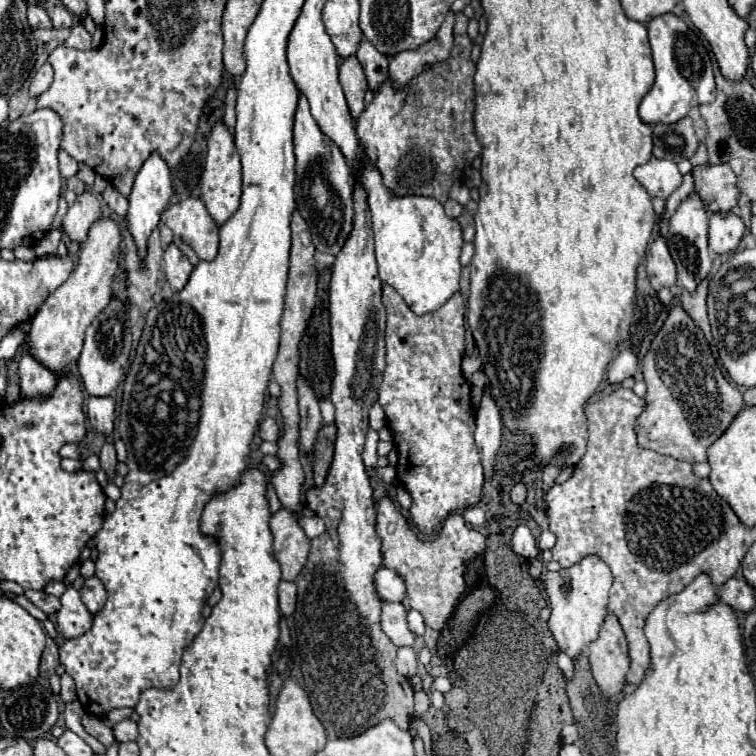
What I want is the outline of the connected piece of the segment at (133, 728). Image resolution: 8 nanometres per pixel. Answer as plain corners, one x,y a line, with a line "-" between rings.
123,720
119,724
115,724
115,738
119,742
131,742
137,738
137,724
133,720

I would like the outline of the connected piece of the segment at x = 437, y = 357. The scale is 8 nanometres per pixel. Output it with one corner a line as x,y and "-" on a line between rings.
383,284
383,306
387,312
387,366
377,402
385,410
387,426
395,434
399,450
397,476
413,498
413,506
409,510
411,522
421,532
431,534
451,512
477,504
483,488
483,466
473,442
475,420
471,420
471,388
461,372
461,358
465,350
465,304
457,292
439,310
417,316
395,292
395,288

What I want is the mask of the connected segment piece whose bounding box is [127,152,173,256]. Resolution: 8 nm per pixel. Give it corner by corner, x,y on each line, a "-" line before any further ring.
153,152
145,164
141,166
137,178
135,178
135,184
133,184
133,190
129,194
129,212
127,212
127,222
129,222
129,232
139,248
139,254
143,256
145,254
145,246
147,246
147,238
149,234
153,232
153,228
157,228
159,224
159,218
161,218
161,212
167,208
169,200
171,200
171,194
173,194
173,188
171,188
171,172
169,172
169,166
167,162
157,154

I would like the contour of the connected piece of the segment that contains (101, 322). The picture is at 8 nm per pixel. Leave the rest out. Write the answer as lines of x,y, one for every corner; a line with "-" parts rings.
113,298
107,308
91,322
85,334
85,346
77,360
77,368
85,390
91,396
109,396
125,378
129,370
131,352
131,322
129,322
129,302
123,298

